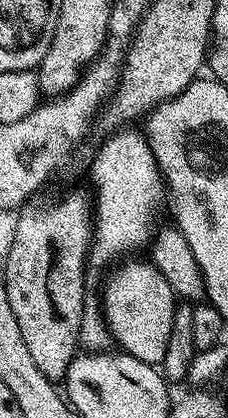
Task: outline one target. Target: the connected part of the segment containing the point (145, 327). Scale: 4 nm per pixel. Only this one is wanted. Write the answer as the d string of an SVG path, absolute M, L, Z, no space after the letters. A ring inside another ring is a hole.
M138 258L122 262L127 264L119 263L119 268L111 274L106 293L102 296L101 311L110 335L116 344L118 342L117 347L121 351L132 358L140 358L140 362L158 366L164 358L164 350L168 350L168 334L172 330L176 297L172 286L164 282L164 274L160 274L153 263L141 264L134 259Z

